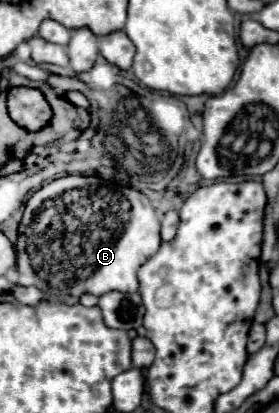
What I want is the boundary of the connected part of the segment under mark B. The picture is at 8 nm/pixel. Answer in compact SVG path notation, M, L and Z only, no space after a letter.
M68 174L52 180L50 184L36 190L26 202L24 216L18 230L16 242L16 266L18 284L36 286L50 290L56 296L82 296L86 292L102 296L104 292L136 292L138 290L138 268L160 248L160 222L150 200L130 188L118 186L100 176L78 176Z

